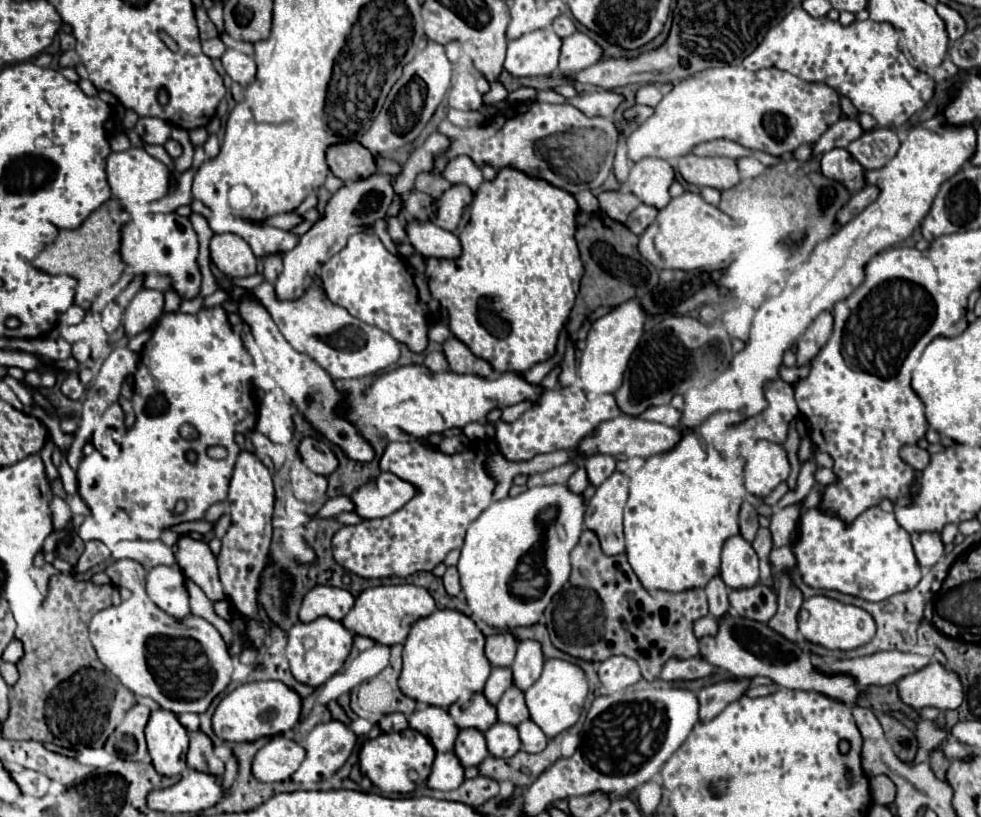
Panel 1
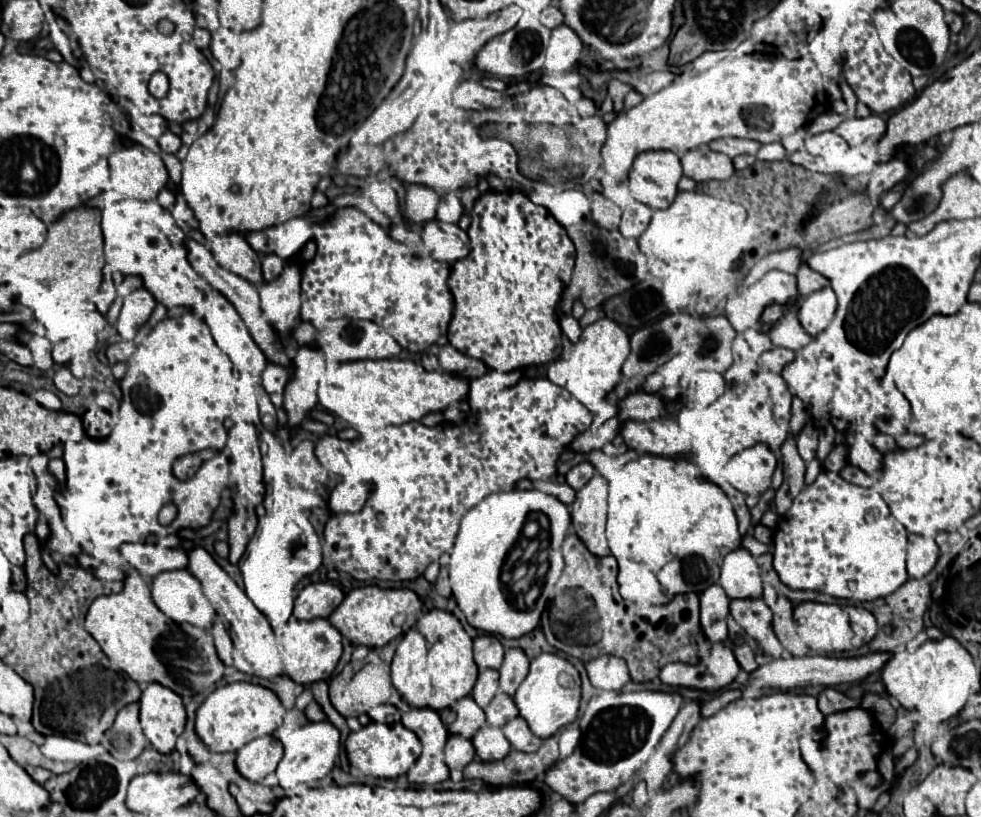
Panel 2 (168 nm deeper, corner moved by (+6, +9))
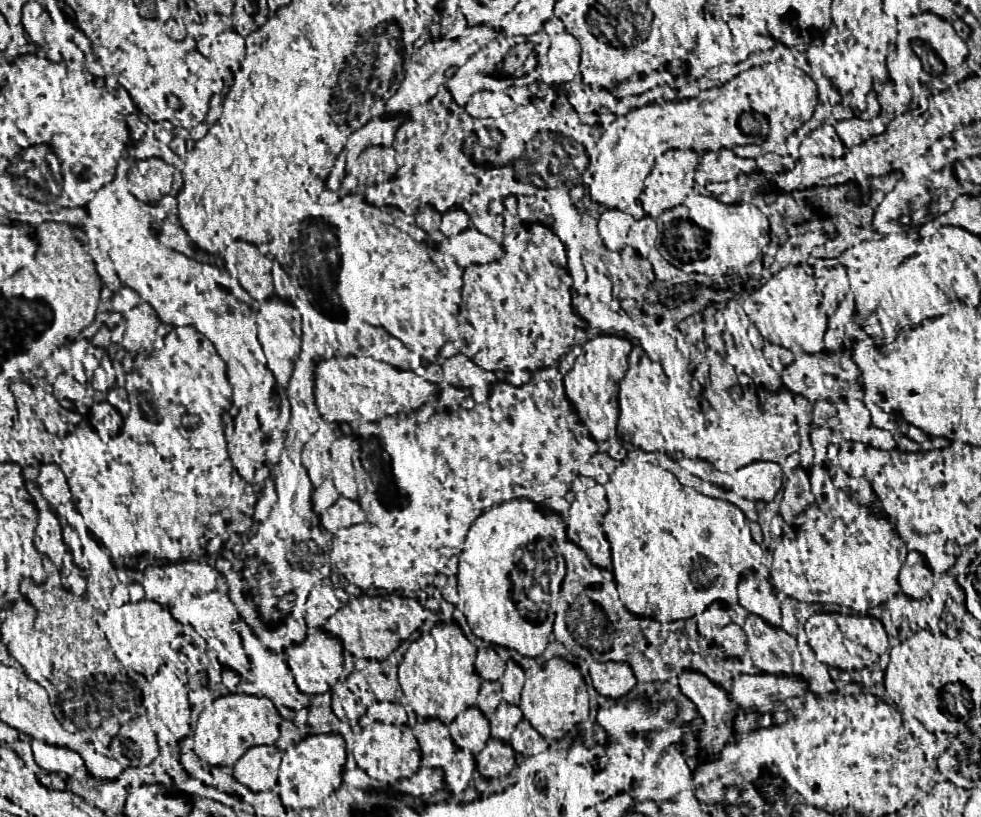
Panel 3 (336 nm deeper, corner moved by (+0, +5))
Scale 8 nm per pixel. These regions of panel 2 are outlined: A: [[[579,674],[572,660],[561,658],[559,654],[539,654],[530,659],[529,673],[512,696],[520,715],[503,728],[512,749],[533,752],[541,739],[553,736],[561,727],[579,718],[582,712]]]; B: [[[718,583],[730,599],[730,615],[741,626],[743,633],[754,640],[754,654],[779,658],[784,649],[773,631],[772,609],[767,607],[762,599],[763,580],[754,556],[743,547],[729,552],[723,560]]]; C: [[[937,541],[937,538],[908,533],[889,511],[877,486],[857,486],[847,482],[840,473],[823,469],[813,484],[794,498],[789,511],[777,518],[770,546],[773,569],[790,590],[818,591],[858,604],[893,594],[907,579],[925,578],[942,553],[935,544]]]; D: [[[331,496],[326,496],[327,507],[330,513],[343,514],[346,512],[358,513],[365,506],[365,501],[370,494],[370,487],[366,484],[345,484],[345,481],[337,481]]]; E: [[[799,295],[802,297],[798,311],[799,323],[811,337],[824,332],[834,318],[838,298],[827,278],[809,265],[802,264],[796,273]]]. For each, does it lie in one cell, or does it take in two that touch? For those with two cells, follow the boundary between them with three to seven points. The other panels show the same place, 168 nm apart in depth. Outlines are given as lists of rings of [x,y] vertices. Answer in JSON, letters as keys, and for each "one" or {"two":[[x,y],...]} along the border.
{"A":{"two":[[520,715],[528,727],[542,738]]},"B":{"two":[[761,599],[737,598],[730,601]]},"C":{"two":[[908,533],[905,568],[909,578]]},"D":"one","E":{"two":[[829,285],[815,289],[802,298]]}}

